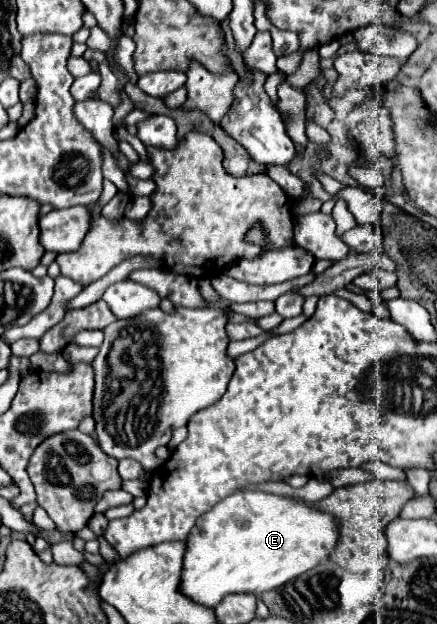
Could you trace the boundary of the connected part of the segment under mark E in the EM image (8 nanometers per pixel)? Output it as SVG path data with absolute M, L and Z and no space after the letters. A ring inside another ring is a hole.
M234 492L212 510L208 510L188 534L188 552L184 554L182 592L198 604L214 608L224 596L238 592L252 592L260 596L266 590L278 588L288 580L316 568L322 560L328 560L340 538L340 526L336 518L306 502L296 502L288 496L276 496L266 492Z

